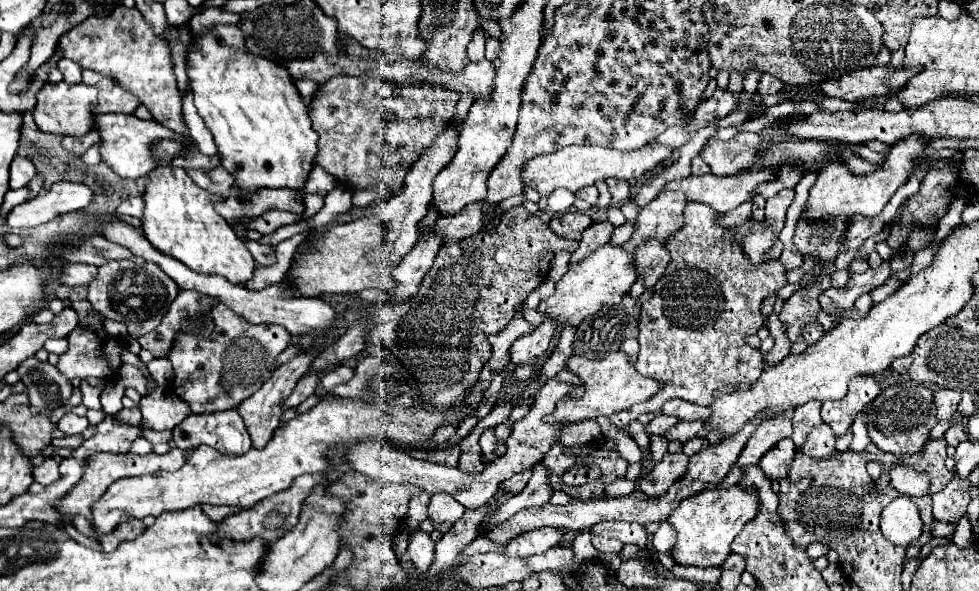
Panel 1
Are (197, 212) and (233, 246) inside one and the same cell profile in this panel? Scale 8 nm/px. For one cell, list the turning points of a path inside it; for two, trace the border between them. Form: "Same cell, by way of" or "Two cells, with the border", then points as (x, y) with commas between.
Same cell, by way of (208, 223)

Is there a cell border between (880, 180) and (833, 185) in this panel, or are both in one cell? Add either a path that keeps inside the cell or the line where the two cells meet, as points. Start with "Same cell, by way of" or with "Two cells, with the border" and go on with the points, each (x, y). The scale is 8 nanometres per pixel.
Same cell, by way of (861, 190)

